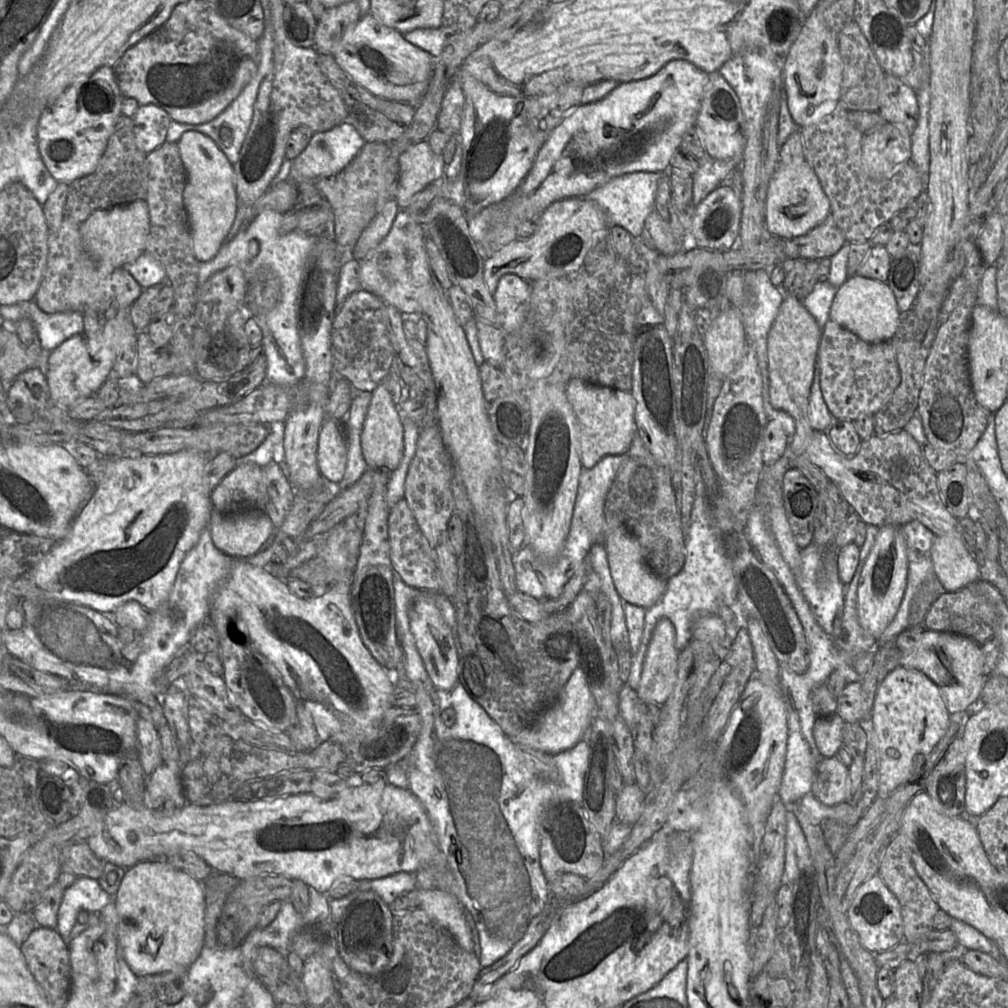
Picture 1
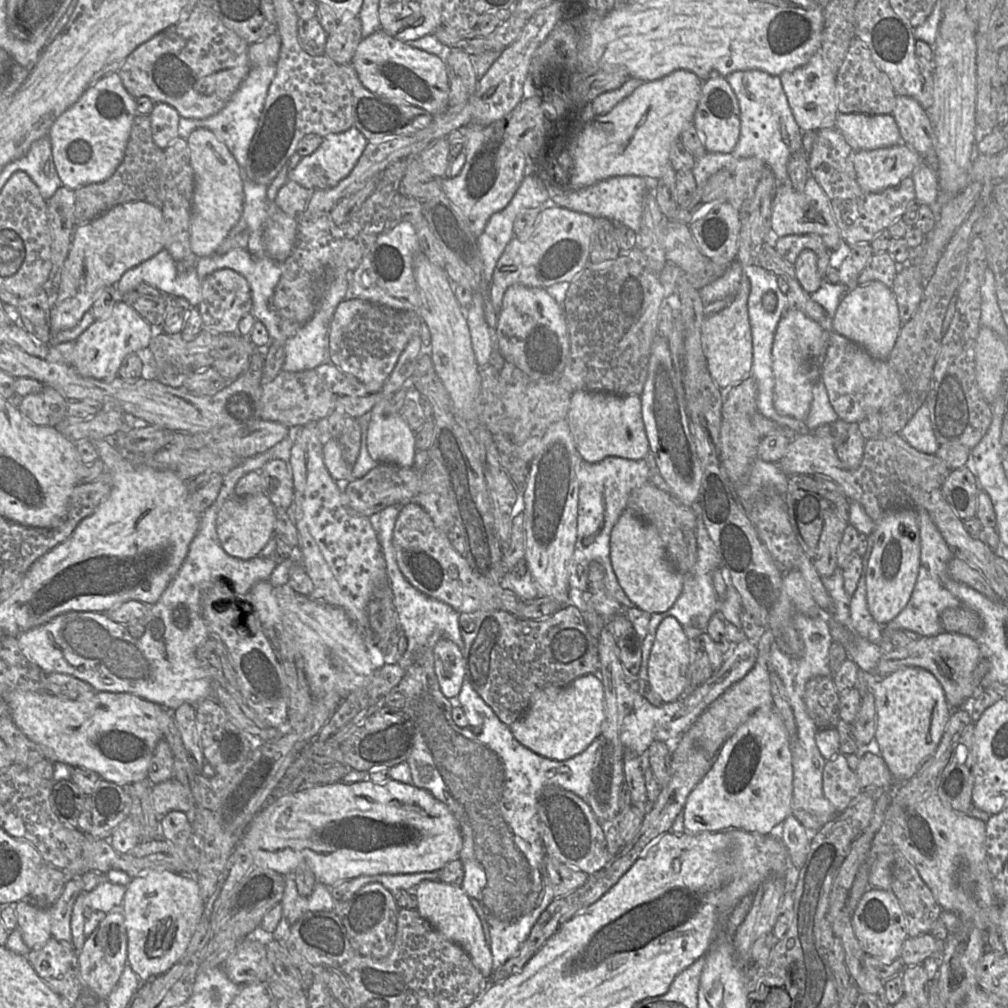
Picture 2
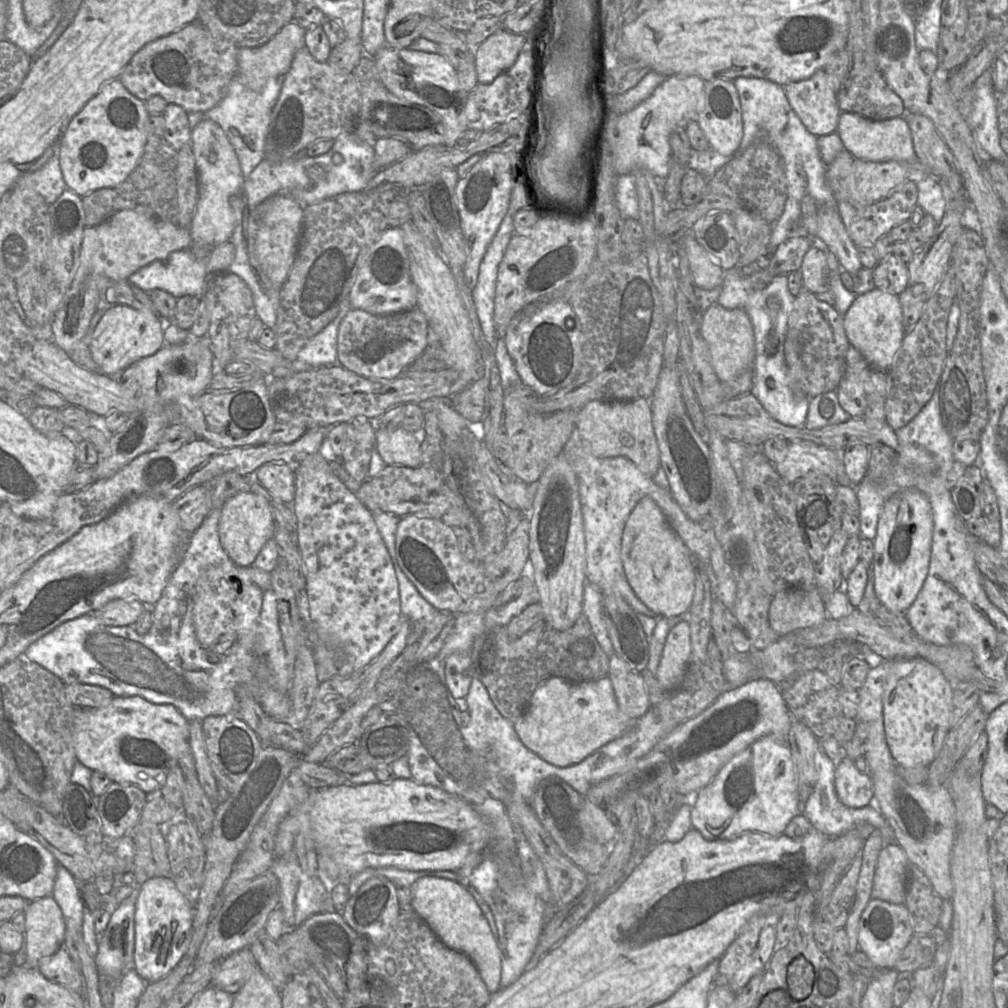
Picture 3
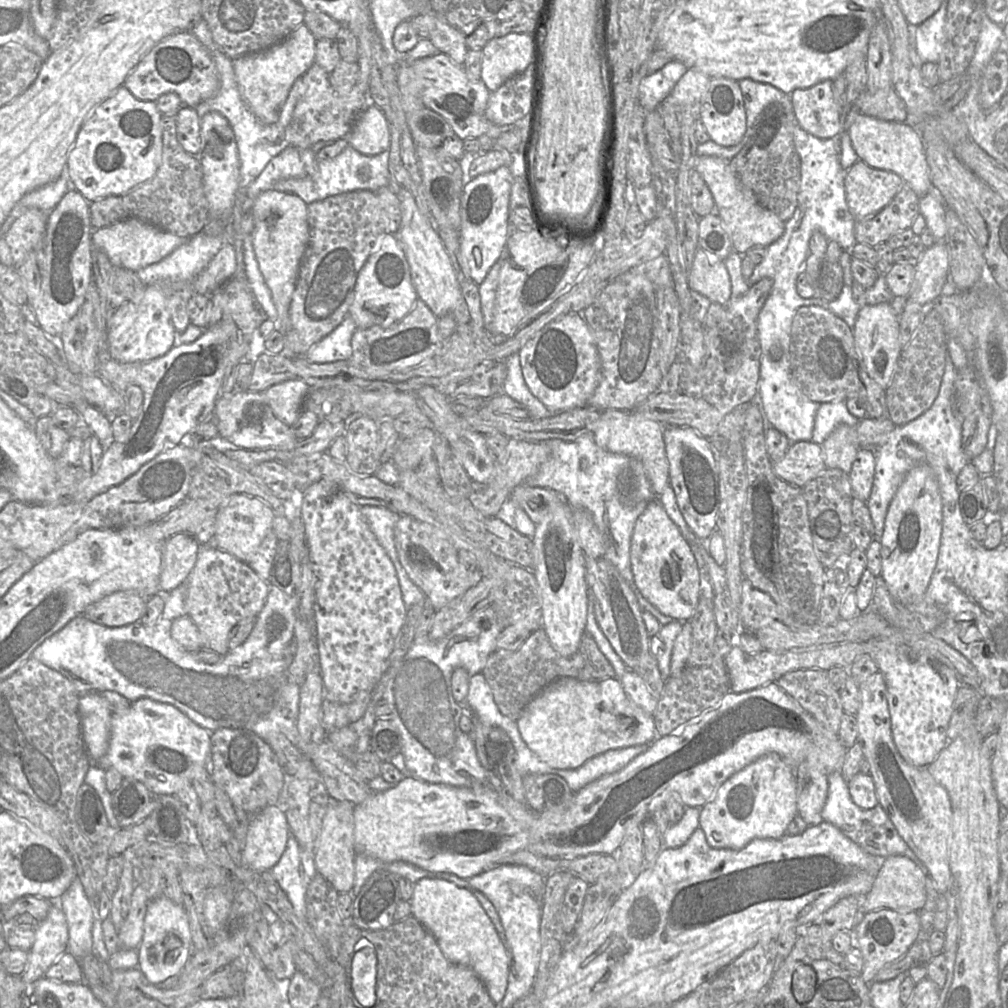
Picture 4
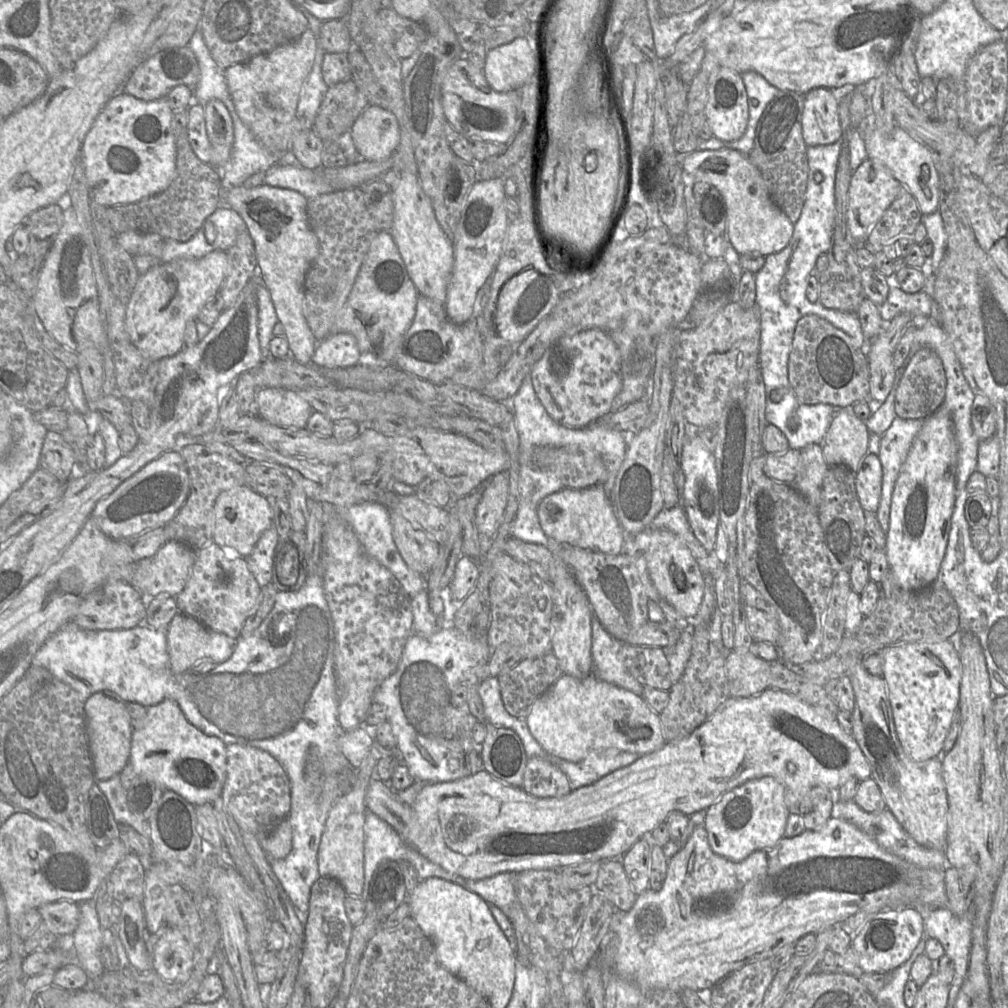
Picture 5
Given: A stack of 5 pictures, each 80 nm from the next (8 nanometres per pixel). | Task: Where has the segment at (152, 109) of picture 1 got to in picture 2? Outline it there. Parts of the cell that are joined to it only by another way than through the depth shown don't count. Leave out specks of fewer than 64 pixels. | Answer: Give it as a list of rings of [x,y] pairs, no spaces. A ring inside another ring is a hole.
[[[155,103],[149,117],[153,140],[159,148],[165,149],[179,138],[178,127],[181,116],[172,106]]]

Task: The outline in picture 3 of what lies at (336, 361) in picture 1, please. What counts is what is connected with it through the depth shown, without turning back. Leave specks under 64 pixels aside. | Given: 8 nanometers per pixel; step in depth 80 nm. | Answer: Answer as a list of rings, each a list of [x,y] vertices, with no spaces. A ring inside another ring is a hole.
[[[419,307],[390,315],[351,309],[342,319],[337,337],[337,363],[371,380],[393,380],[420,357],[427,347],[428,321]]]

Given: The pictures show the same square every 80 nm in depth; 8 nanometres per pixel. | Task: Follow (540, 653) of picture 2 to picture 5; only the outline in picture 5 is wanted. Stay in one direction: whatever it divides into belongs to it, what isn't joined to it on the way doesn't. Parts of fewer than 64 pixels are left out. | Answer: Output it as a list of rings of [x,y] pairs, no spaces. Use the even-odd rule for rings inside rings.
[[[553,652],[524,659],[497,677],[503,704],[516,718],[526,718],[534,702],[563,674]]]

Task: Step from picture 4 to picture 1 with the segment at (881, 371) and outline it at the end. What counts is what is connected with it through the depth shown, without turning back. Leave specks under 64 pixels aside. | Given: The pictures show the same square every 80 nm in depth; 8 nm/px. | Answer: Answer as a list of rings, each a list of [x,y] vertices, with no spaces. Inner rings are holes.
[[[850,276],[838,287],[830,309],[830,319],[856,334],[868,343],[879,343],[891,340],[900,323],[895,296],[887,283],[862,277]]]

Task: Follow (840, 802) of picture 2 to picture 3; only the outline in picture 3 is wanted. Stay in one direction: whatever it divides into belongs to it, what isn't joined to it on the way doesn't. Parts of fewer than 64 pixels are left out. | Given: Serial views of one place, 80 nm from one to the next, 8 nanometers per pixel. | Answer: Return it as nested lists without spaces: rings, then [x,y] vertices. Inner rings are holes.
[[[845,755],[836,764],[834,785],[838,799],[847,807],[878,808],[870,776],[861,773]]]

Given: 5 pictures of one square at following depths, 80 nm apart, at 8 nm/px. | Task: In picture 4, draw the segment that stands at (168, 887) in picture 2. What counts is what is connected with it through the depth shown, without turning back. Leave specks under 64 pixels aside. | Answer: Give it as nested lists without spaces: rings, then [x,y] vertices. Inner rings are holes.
[[[166,897],[152,899],[147,906],[143,938],[137,947],[137,953],[137,968],[147,982],[159,984],[179,976],[192,955],[190,923],[184,907]]]

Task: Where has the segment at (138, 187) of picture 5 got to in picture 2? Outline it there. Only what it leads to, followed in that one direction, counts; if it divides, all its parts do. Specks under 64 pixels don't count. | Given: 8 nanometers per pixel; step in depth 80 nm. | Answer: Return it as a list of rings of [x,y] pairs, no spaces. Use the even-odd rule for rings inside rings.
[[[117,72],[102,77],[86,90],[75,104],[55,120],[47,136],[62,185],[75,191],[83,185],[100,183],[110,178],[124,158],[136,115],[135,98],[127,92]]]

